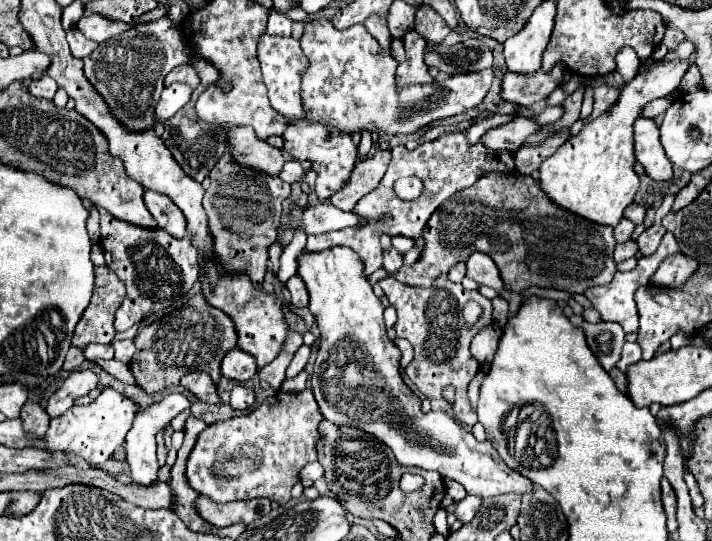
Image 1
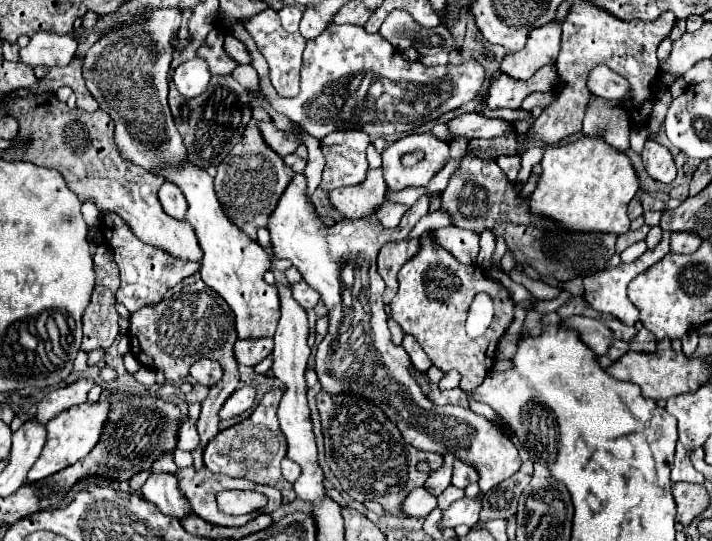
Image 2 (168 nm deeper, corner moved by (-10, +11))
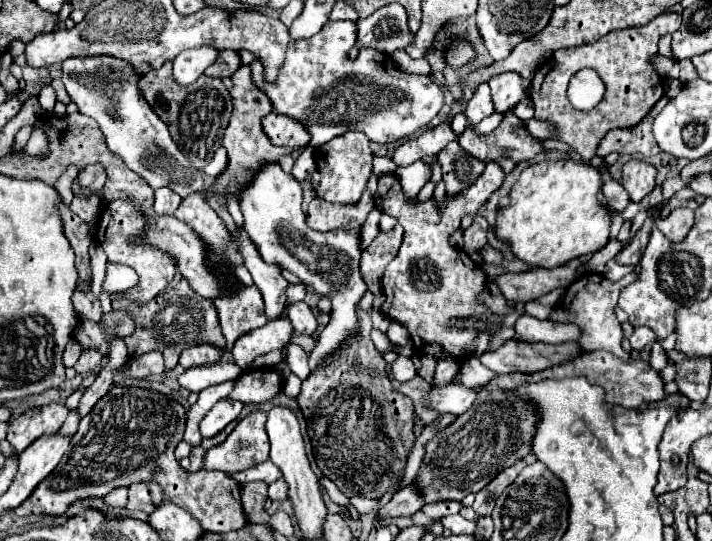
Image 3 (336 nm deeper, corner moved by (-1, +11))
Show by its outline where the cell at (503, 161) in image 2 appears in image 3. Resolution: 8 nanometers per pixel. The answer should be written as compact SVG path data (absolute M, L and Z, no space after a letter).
M488 163L486 171L472 187L462 190L458 195L446 196L446 201L440 207L432 198L424 202L413 201L416 198L405 198L400 181L394 175L382 175L378 179L378 193L384 199L384 213L394 215L404 227L402 247L398 255L388 263L382 277L386 299L380 311L388 319L398 321L408 329L416 351L436 361L454 359L456 363L462 363L470 355L468 345L474 343L474 339L480 335L480 329L476 327L448 327L450 323L462 321L466 317L496 315L478 299L486 289L488 277L484 269L474 263L464 249L452 247L448 243L448 235L460 227L464 215L478 213L488 197L502 187L504 177L506 173L498 163Z

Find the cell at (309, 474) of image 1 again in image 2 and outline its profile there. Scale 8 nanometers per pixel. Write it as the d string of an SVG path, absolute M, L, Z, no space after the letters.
M283 459L283 461L281 461L281 475L283 475L289 483L293 483L295 477L299 477L299 467L293 465L293 461Z

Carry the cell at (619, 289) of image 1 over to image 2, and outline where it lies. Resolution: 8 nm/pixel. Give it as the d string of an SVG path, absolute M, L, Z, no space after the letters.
M663 233L663 239L659 241L659 245L651 251L645 251L637 261L633 263L621 263L615 269L605 269L605 271L597 271L587 275L585 281L585 301L601 313L611 313L613 317L617 317L619 321L623 321L625 325L635 325L635 321L639 321L639 311L635 309L635 305L631 305L629 297L627 297L627 285L629 281L633 281L639 273L645 273L651 265L655 265L659 259L663 259L663 255L669 251L669 235L671 233Z

